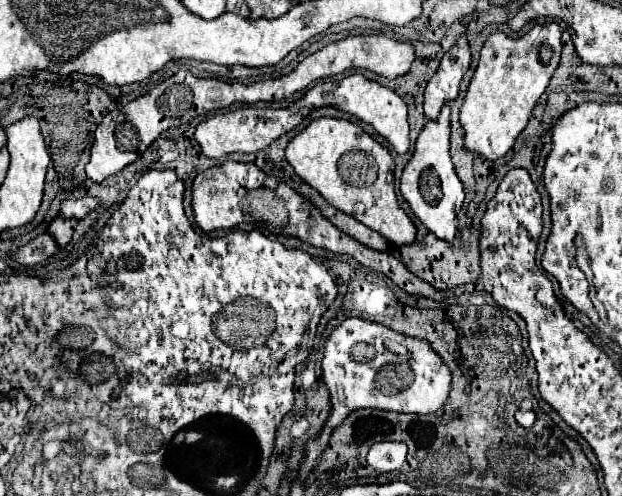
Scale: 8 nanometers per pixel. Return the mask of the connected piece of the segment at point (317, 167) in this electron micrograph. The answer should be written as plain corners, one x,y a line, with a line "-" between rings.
344,118
312,120
286,146
286,160
306,184
316,188
338,210
380,232
396,246
414,242
416,226
398,206
392,154
358,124

